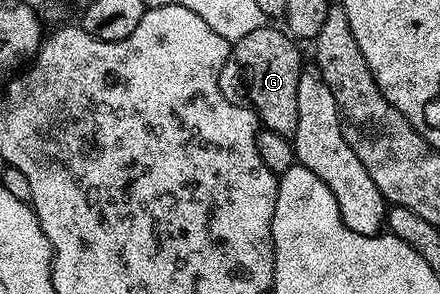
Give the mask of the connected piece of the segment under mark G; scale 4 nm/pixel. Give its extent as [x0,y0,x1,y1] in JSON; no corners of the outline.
[235,26,303,137]

